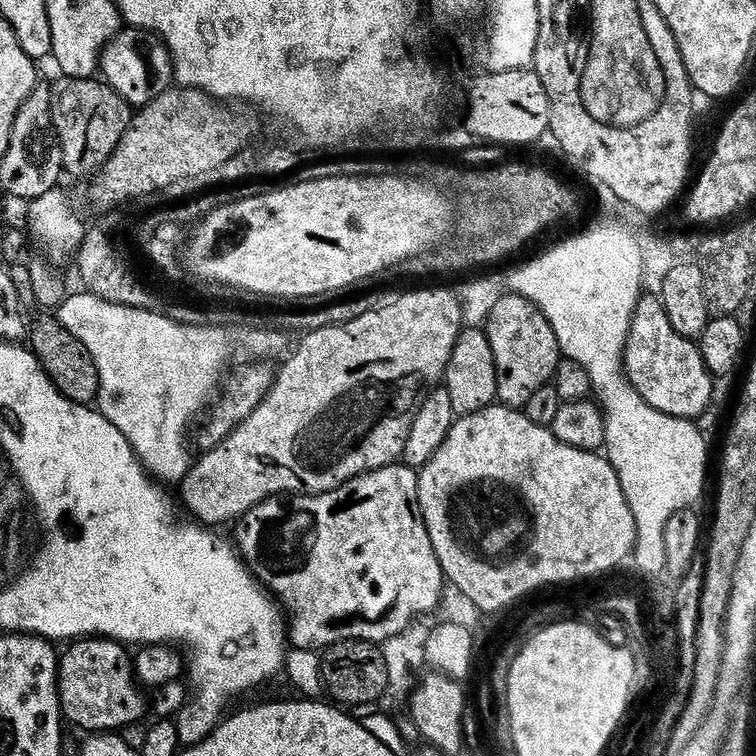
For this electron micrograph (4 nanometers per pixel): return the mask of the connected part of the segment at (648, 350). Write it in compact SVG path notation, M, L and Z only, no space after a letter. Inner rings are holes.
M646 294L640 301L638 301L627 340L627 346L624 350L624 371L625 376L627 377L632 388L642 396L646 404L671 417L696 420L698 419L698 416L702 415L707 410L712 400L712 385L714 385L714 380L710 373L708 373L708 370L705 366L699 345L693 340L686 340L684 337L680 337L680 335L678 335L676 331L673 330L670 324L670 320L668 320L668 316L665 312L665 308L662 305L661 299L654 294Z

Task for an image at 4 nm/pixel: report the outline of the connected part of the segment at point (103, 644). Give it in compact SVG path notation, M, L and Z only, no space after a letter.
M85 638L67 648L70 649L60 658L58 680L62 714L67 723L72 722L86 734L103 734L125 731L143 718L144 692L135 682L134 662L125 645L103 638Z

